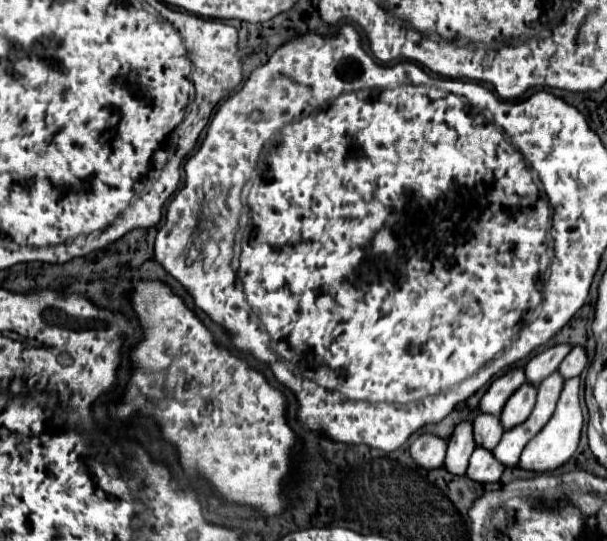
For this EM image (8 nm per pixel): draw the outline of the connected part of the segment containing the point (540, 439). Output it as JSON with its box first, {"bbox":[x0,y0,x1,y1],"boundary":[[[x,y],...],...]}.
{"bbox":[519,376,583,472],"boundary":[[[575,376],[575,378],[569,378],[565,382],[553,418],[525,446],[521,460],[519,460],[519,468],[533,470],[533,472],[549,472],[549,470],[559,468],[561,464],[565,464],[575,454],[577,444],[579,444],[579,436],[581,436],[581,428],[583,428],[583,414],[581,414],[581,404],[579,404],[579,378]]]}

